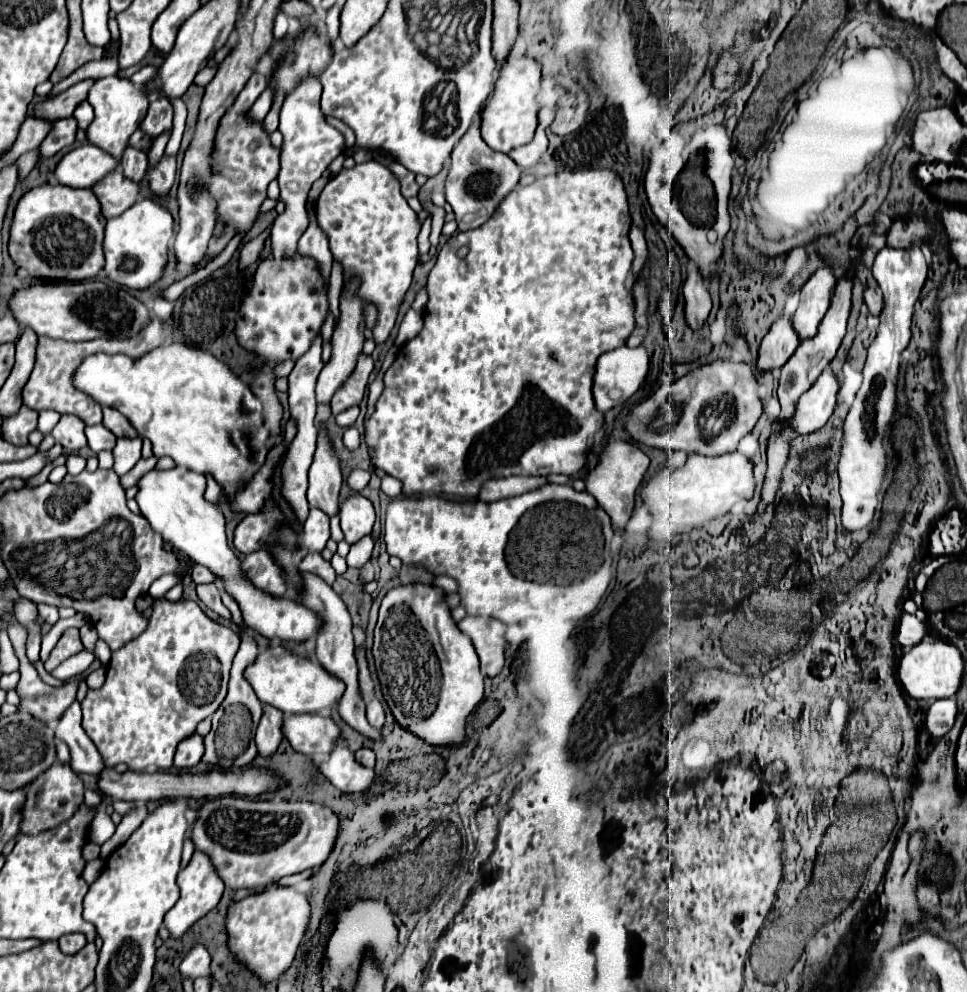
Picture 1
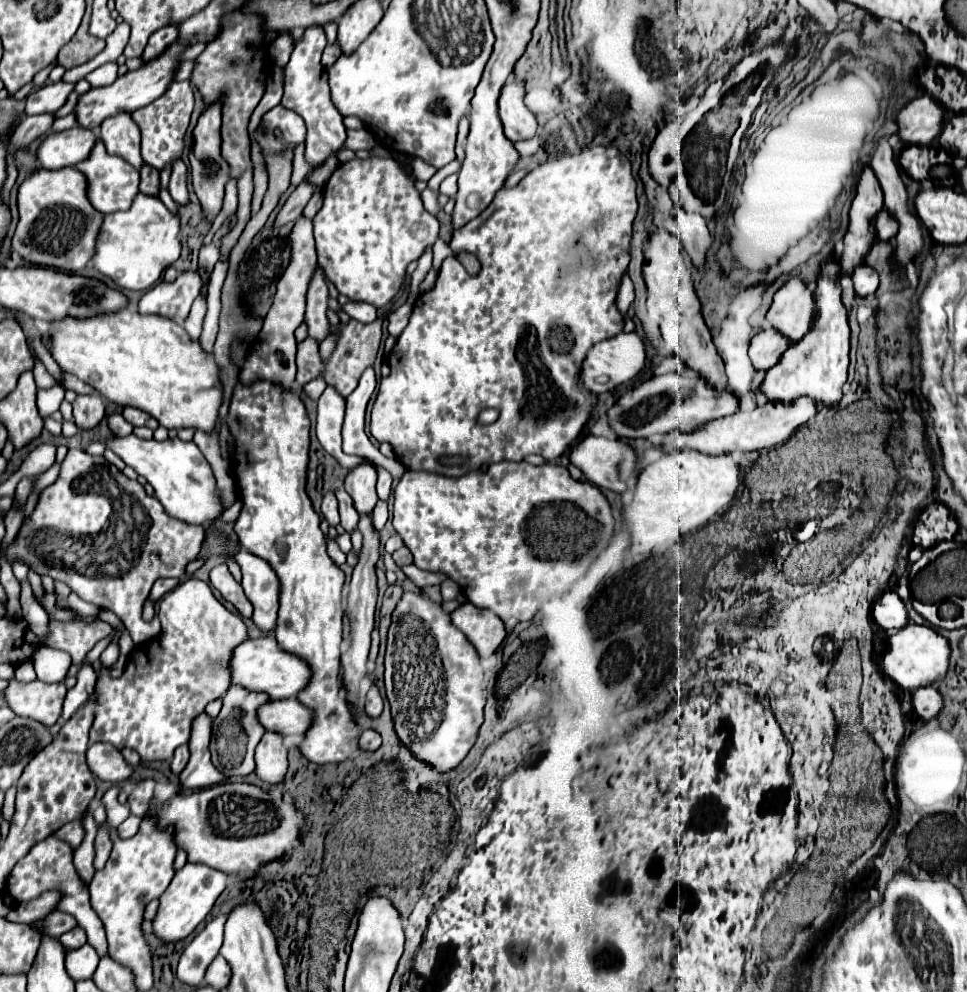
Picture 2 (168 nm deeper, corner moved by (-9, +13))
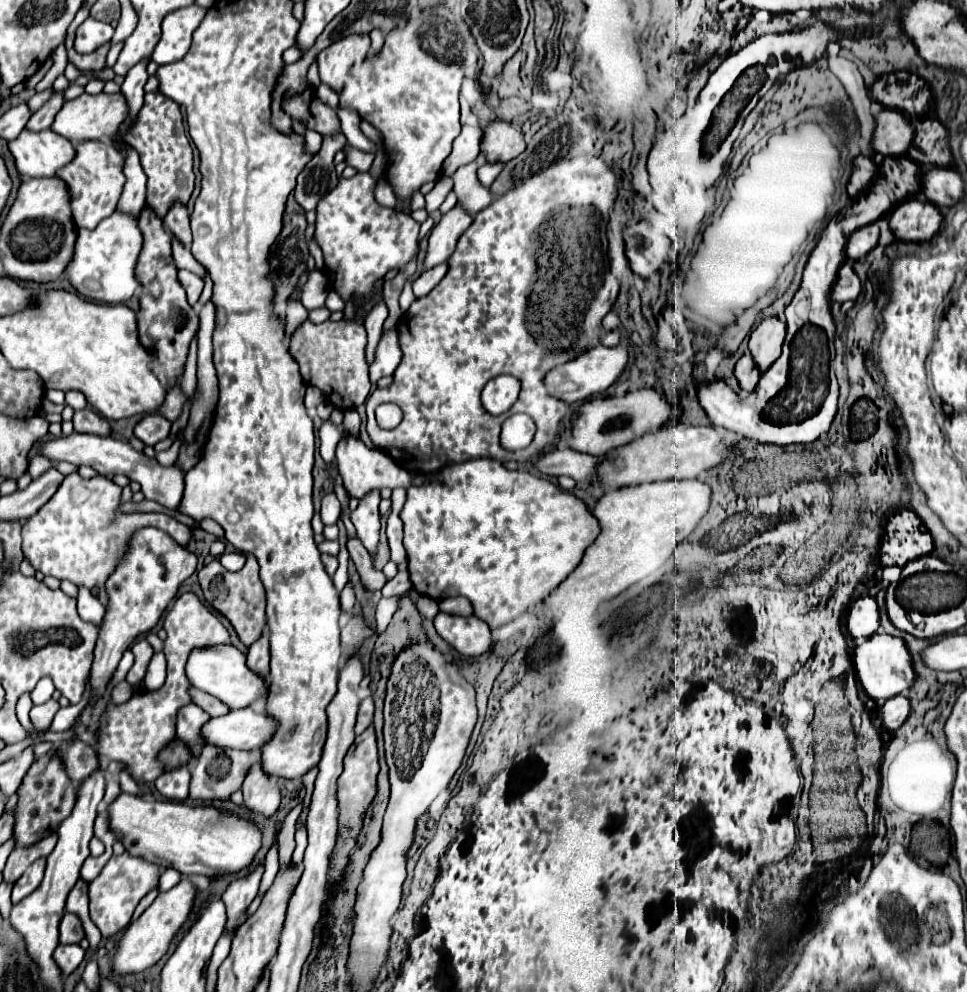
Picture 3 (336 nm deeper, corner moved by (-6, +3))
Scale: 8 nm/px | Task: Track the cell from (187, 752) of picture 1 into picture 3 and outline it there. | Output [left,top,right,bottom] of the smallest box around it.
[155,767,191,801]

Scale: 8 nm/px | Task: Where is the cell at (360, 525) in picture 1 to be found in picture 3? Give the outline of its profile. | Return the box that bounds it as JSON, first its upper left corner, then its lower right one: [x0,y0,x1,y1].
[335,433,411,499]

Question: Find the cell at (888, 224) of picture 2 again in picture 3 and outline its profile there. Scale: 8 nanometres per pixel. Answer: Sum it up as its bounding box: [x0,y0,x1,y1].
[845,223,879,261]

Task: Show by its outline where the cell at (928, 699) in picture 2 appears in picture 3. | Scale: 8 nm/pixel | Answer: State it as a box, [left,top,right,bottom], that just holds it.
[879,695,909,731]

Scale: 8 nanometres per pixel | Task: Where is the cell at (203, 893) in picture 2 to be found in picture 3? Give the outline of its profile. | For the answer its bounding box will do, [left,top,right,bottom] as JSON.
[111,881,195,975]

